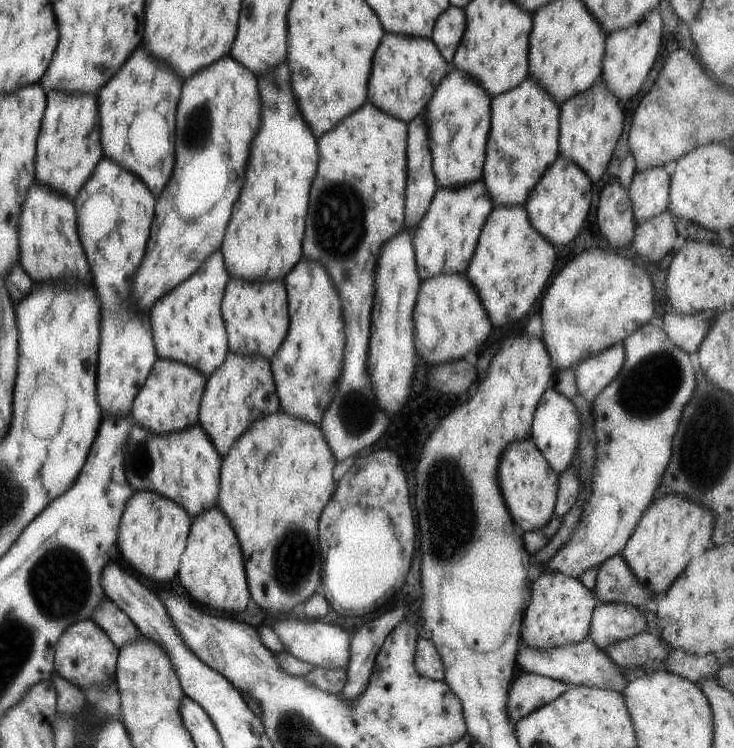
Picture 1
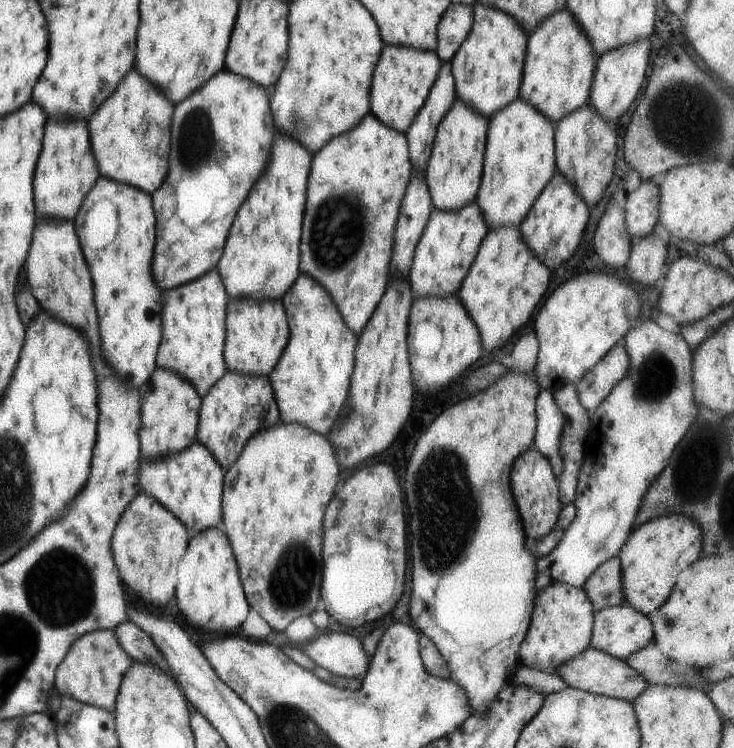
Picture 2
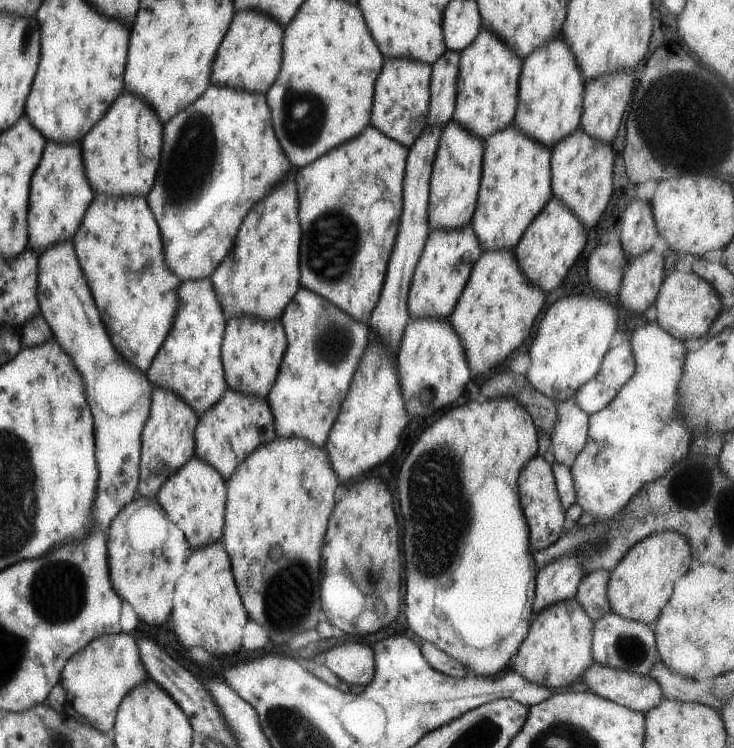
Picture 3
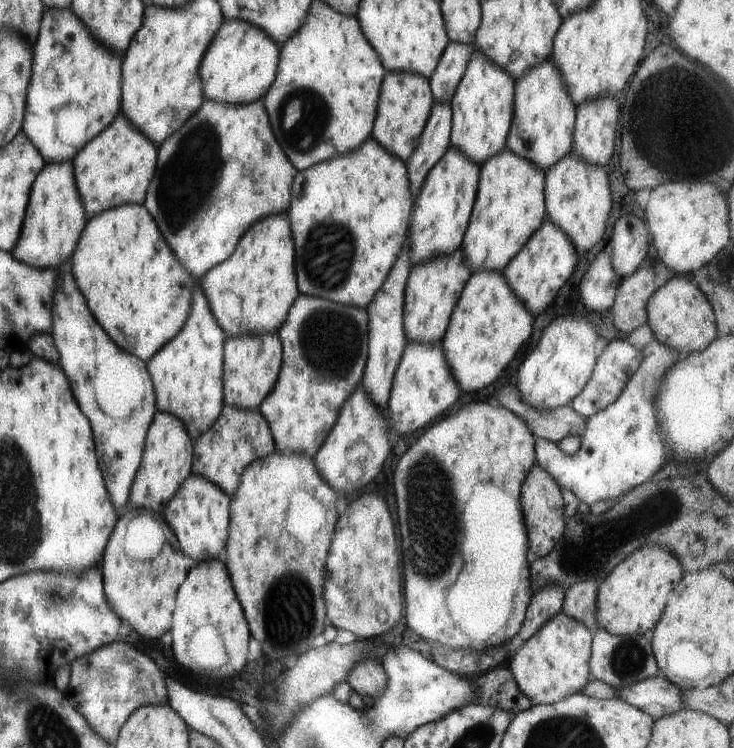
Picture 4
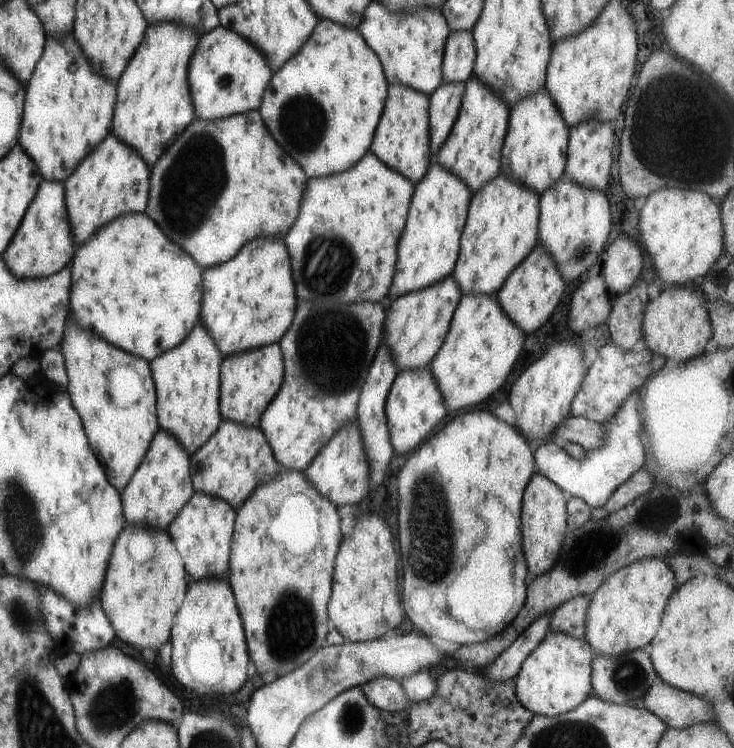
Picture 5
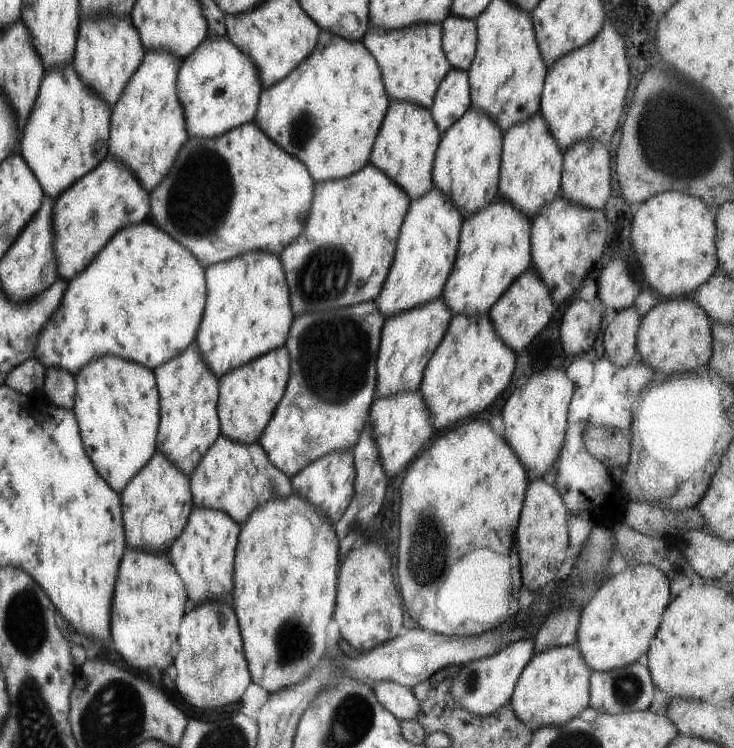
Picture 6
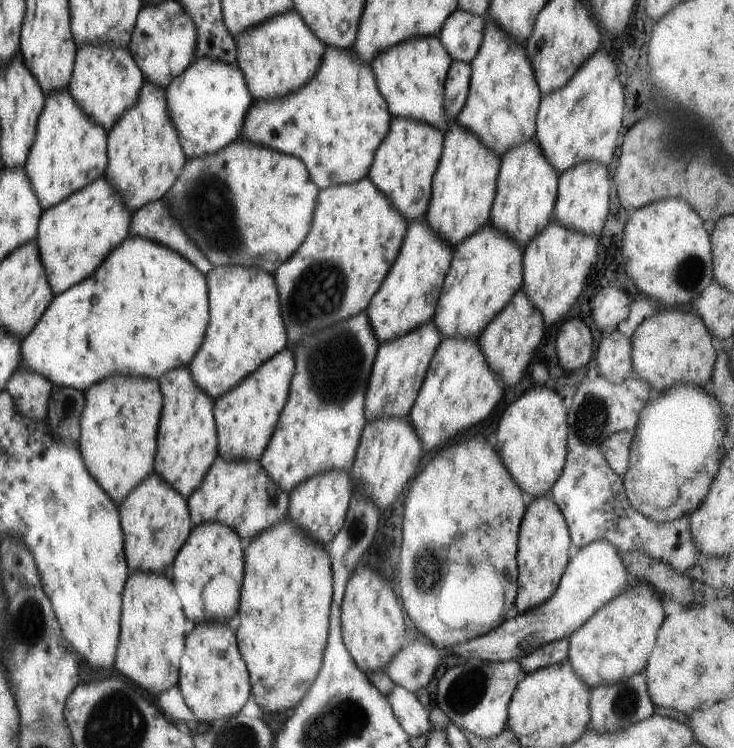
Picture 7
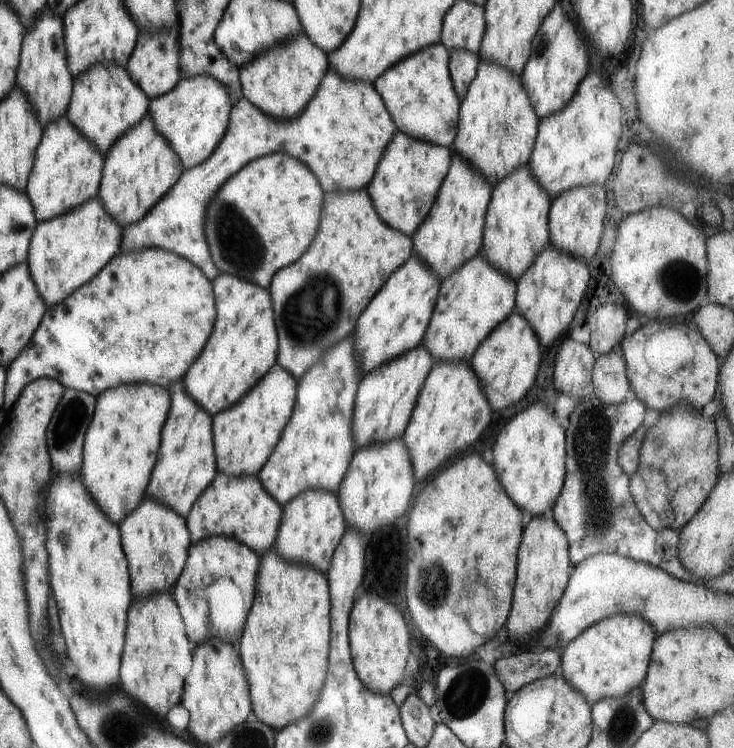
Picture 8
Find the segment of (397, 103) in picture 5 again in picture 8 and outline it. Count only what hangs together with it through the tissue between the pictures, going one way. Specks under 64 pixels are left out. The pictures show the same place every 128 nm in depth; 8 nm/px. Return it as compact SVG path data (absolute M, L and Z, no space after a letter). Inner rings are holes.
M397 130L381 153L367 192L379 218L399 232L411 236L429 212L450 165L451 150L418 141Z

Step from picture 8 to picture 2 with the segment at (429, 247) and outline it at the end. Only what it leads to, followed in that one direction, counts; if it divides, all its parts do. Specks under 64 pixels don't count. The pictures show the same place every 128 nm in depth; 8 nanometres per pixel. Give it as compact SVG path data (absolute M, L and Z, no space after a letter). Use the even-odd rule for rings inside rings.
M480 3L472 4L472 25L467 38L450 58L455 96L463 105L489 120L518 98L527 32L508 14Z

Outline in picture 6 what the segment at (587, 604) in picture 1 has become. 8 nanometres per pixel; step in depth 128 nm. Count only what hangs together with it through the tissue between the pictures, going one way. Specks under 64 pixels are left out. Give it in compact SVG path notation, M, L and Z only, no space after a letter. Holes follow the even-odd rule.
M560 646L533 653L517 679L509 704L514 717L527 726L531 732L540 727L559 726L577 716L589 704L589 685L591 670L582 660L575 646Z

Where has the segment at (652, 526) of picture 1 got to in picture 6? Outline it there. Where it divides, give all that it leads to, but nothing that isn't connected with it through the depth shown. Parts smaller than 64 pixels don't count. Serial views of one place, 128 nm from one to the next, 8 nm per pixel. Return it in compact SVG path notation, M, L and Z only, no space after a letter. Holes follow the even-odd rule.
M651 565L630 566L602 582L596 593L587 601L579 613L575 647L591 671L607 672L637 662L641 654L648 651L648 644L658 629L660 618L669 604L669 582L665 575Z

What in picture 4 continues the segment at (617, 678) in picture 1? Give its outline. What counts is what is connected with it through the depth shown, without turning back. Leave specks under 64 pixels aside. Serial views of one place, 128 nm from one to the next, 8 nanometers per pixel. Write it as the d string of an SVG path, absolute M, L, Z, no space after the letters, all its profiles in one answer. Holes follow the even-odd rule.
M647 677L615 690L622 701L642 710L654 719L673 715L685 708L682 706L680 685L674 685L665 677Z

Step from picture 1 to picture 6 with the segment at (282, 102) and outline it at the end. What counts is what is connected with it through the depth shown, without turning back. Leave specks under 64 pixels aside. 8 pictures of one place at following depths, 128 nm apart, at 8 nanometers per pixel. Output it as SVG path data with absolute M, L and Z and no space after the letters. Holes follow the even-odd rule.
M254 250L227 262L206 266L204 270L207 300L195 340L201 362L218 380L235 366L283 346L291 326L289 294L277 256L265 251Z

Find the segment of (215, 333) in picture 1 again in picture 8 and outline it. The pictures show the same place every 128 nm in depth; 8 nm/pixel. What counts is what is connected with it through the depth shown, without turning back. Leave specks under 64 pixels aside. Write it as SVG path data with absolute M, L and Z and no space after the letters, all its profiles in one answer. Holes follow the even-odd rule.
M181 382L169 386L169 394L170 405L160 432L159 454L145 496L165 506L171 506L174 513L185 519L193 502L211 484L217 472L213 450L212 416L207 414L206 410L201 410L199 405L181 390Z

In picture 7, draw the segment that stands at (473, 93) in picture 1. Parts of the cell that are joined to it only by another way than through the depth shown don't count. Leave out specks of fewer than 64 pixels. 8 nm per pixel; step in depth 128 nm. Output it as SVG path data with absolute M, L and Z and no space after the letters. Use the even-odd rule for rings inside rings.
M424 216L407 223L396 259L381 281L379 290L371 298L367 310L364 310L378 346L432 320L441 283L450 265L453 247L433 234L423 218Z

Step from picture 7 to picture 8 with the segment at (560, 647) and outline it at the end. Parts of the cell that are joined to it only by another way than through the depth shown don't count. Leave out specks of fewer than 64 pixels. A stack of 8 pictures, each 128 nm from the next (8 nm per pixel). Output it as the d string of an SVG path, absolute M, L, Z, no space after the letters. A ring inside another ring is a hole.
M553 649L519 651L499 657L492 665L504 691L510 695L528 682L558 672L560 656Z

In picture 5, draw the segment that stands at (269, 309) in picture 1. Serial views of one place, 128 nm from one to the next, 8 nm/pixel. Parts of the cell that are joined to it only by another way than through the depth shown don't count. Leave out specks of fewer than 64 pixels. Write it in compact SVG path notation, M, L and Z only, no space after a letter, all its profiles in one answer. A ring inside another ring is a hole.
M278 343L224 357L220 364L218 392L218 405L222 418L239 425L257 427L261 413L281 386L283 373L283 357Z

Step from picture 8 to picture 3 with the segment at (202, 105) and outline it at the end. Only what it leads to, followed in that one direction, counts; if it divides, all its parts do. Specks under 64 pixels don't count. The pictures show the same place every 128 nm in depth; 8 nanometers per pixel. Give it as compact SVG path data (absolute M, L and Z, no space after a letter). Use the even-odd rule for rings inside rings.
M235 11L210 64L210 84L264 94L280 69L283 35L283 27L263 13Z

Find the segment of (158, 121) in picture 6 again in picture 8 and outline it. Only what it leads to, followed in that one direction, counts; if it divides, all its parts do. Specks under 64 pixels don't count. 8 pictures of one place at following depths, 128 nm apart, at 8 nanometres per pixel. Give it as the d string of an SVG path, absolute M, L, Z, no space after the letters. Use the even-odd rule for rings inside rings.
M147 114L109 147L103 161L97 196L105 212L123 228L139 222L177 182L182 170L177 154L153 128Z

